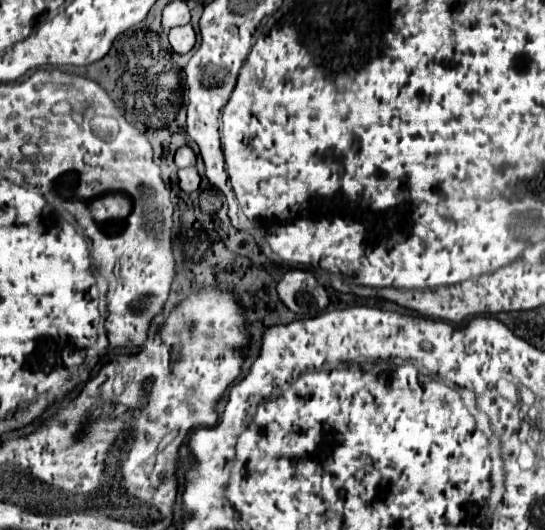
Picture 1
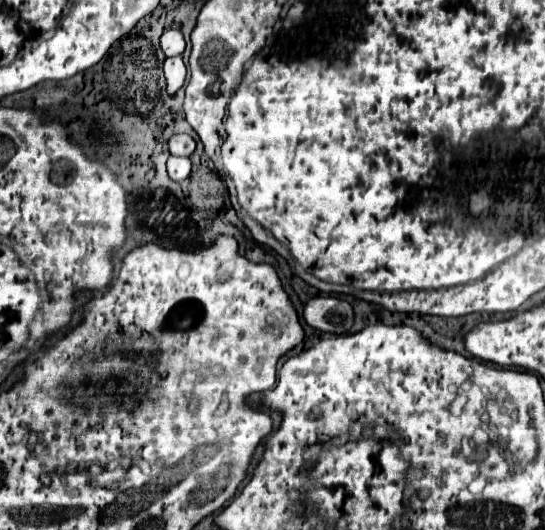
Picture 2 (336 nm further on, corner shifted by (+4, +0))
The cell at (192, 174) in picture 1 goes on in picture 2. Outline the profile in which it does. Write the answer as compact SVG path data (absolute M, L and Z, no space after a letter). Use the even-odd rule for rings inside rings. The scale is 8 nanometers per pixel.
M170 156L168 158L168 176L176 182L182 182L190 176L190 160L188 158L178 158Z

